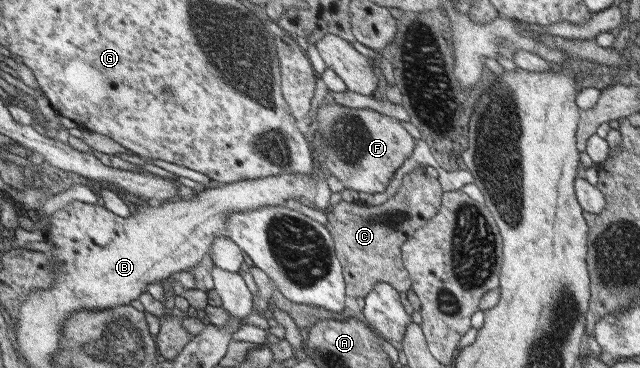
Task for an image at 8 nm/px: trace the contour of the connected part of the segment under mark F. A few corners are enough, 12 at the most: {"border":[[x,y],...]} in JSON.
{"border":[[317,104],[324,168],[382,193],[413,150],[397,119]]}

